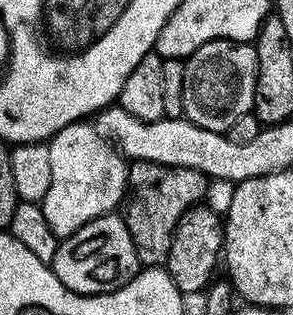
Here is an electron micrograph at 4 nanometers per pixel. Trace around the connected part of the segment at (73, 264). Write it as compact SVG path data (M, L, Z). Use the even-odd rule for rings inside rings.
M111 214L101 216L76 230L76 234L65 237L62 244L54 252L52 267L56 278L64 282L64 286L73 292L79 292L82 296L99 296L102 292L114 292L118 288L123 288L130 283L133 276L137 276L140 271L136 246L132 242L132 234L128 234L128 226L121 215Z

